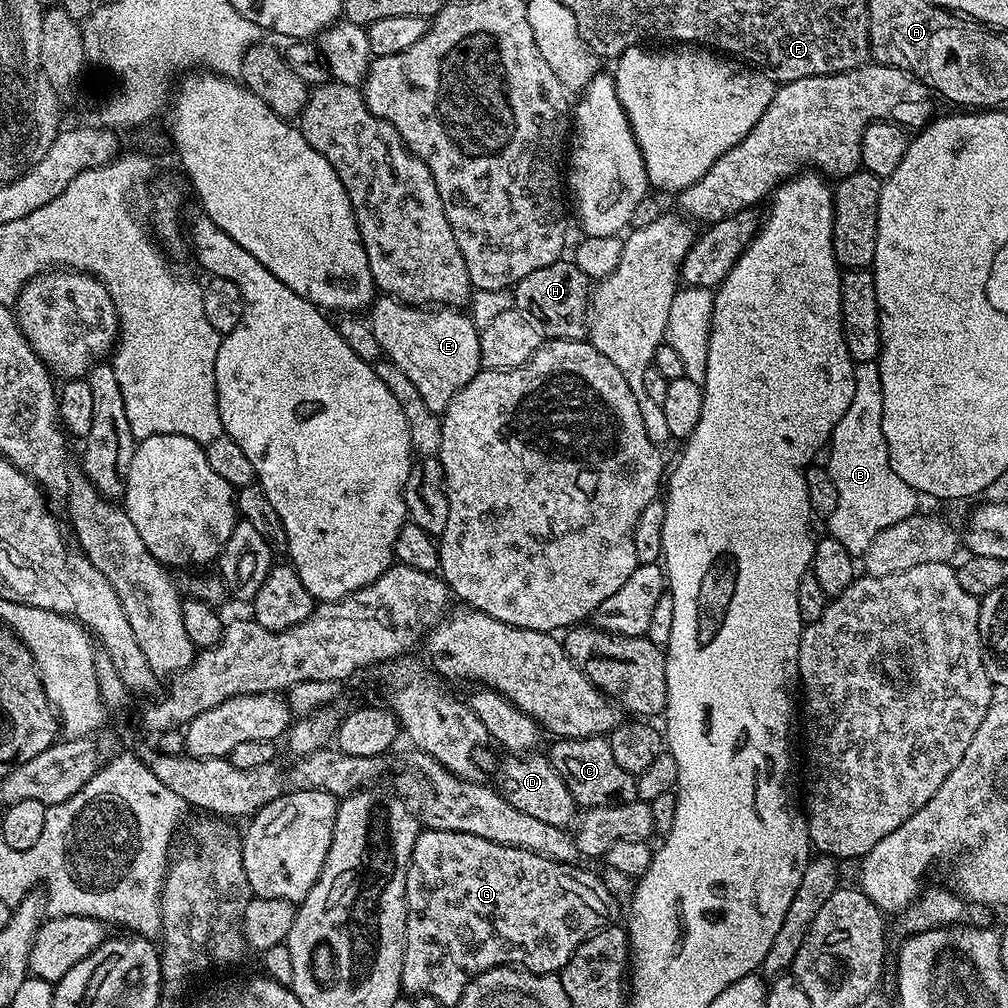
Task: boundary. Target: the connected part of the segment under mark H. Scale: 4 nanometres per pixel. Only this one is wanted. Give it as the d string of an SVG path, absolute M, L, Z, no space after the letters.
M561 258L534 274L526 274L511 289L515 311L535 324L541 337L548 340L578 340L590 324L590 281L575 262Z

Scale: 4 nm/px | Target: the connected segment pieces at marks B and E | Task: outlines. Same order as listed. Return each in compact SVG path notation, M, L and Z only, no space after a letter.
M876 360L862 362L854 367L854 398L850 398L850 407L846 414L838 418L838 426L834 426L832 438L826 445L828 461L826 467L830 478L834 482L834 490L838 490L838 502L834 510L826 517L827 535L834 537L854 558L863 557L866 550L870 550L870 544L886 526L894 526L894 522L902 522L902 518L910 518L917 515L916 500L918 493L890 466L890 454L886 446L886 434L882 434L882 378L880 377L880 365Z
M381 295L371 305L371 312L370 327L374 338L378 338L381 353L414 382L422 402L432 412L443 414L454 394L482 371L480 333L467 311L456 306L404 304L392 296Z

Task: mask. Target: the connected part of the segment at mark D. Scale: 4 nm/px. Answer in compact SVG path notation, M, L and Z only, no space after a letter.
M508 754L500 764L499 791L508 799L514 810L522 810L522 814L531 814L541 822L550 822L550 826L568 828L577 819L578 805L570 794L566 782L554 770L551 759L547 755Z

